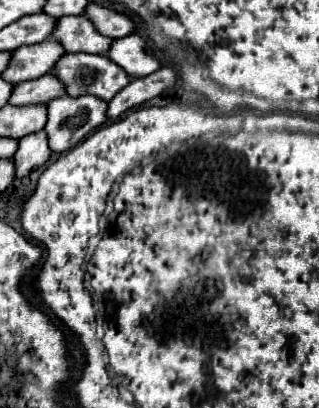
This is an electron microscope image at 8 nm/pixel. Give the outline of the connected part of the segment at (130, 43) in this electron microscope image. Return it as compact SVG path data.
M140 34L114 40L108 50L108 58L122 66L130 74L130 78L148 76L162 66L160 60L148 50L146 38L142 38Z

